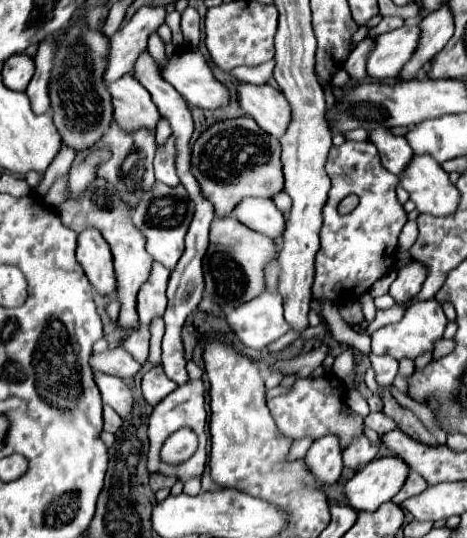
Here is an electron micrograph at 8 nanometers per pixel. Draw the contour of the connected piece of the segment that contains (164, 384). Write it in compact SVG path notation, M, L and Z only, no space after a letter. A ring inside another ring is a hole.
M154 367L154 369L150 369L150 371L142 377L142 395L144 395L144 399L146 399L152 407L158 405L158 403L160 403L168 393L172 393L176 387L178 387L178 385L164 375L162 367Z

